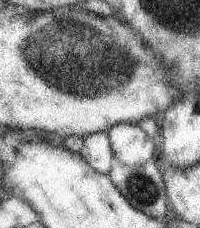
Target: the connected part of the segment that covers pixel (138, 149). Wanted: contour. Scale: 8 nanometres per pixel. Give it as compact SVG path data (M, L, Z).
M116 124L108 136L116 162L136 167L155 160L156 142L138 124Z

